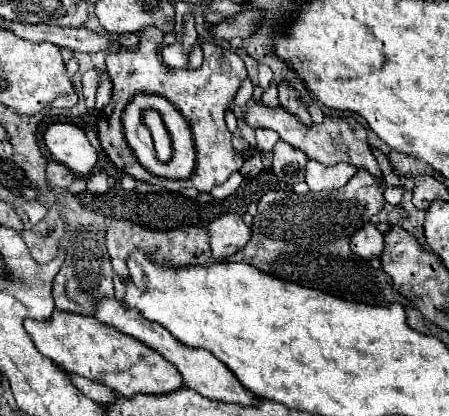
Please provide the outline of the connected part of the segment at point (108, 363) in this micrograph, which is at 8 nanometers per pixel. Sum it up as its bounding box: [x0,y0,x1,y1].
[24,309,182,397]

